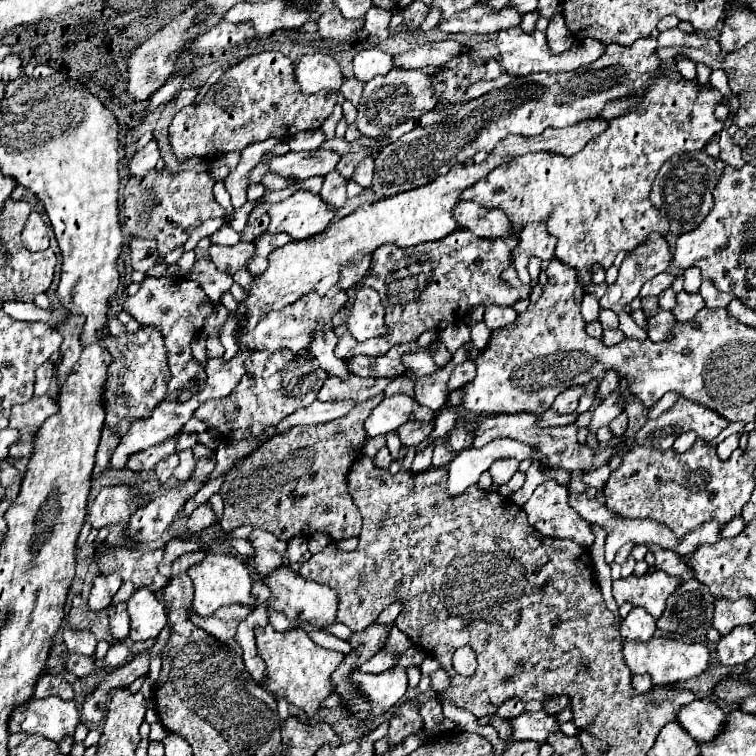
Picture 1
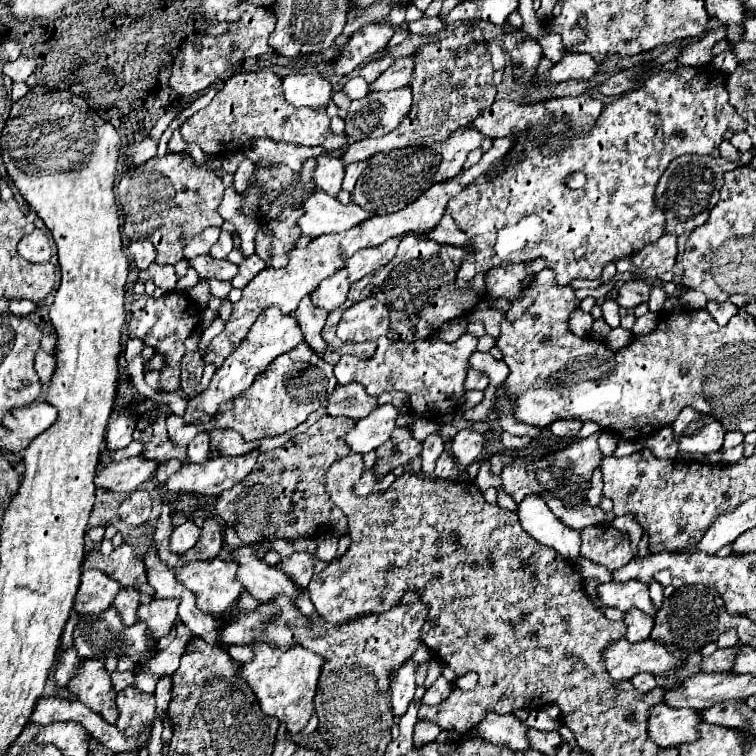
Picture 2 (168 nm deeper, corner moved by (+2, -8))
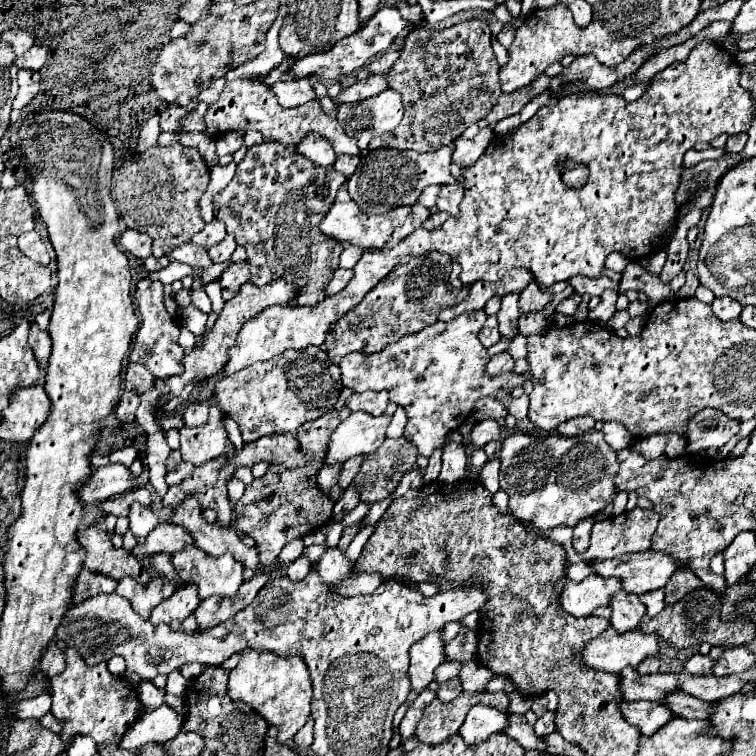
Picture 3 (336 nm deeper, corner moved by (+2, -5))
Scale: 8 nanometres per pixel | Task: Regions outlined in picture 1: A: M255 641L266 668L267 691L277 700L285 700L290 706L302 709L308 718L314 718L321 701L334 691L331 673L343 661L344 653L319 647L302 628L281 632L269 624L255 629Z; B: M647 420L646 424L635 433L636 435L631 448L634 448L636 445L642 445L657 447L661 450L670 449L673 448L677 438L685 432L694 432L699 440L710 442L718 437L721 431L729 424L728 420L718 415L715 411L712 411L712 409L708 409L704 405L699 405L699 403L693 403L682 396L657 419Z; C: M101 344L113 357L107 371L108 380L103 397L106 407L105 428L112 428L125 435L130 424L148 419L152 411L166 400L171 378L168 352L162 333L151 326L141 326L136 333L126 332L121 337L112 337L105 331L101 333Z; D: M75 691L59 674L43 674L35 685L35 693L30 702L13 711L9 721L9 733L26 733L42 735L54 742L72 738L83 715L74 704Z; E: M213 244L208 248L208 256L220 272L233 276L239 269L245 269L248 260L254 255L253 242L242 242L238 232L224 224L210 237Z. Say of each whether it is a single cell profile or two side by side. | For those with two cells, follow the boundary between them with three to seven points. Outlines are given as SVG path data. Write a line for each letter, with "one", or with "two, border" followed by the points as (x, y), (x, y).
A: one
B: one
C: one
D: two, border (33, 698), (44, 699), (47, 696), (54, 695), (65, 700), (72, 700)
E: two, border (241, 240), (231, 245), (213, 244)

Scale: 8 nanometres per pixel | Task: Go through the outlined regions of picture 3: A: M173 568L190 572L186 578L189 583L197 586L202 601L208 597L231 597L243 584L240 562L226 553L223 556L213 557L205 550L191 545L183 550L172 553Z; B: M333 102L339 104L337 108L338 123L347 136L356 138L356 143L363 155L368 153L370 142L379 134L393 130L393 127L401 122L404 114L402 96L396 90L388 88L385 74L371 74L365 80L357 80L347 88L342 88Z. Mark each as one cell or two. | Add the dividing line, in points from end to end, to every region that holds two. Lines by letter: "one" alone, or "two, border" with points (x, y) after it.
A: one
B: two, border (387, 89), (383, 89), (375, 95), (339, 105)

